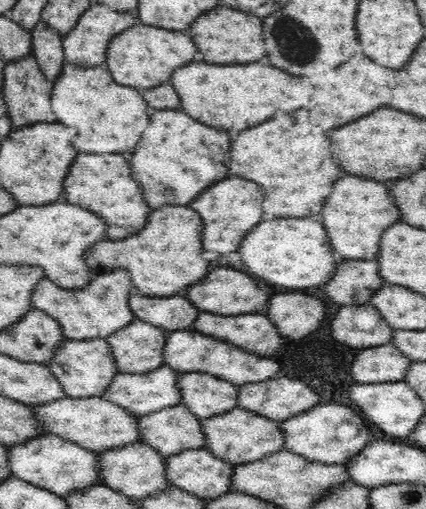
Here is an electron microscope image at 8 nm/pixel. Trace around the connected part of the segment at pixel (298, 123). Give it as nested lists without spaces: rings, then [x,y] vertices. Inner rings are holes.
[[[274,115],[272,119],[259,123],[258,127],[240,131],[234,137],[228,151],[229,175],[244,177],[259,185],[263,197],[266,197],[262,201],[262,219],[315,219],[322,211],[327,195],[331,194],[332,184],[346,175],[328,141],[324,129],[314,127],[312,115],[306,119],[298,119],[294,115]]]

